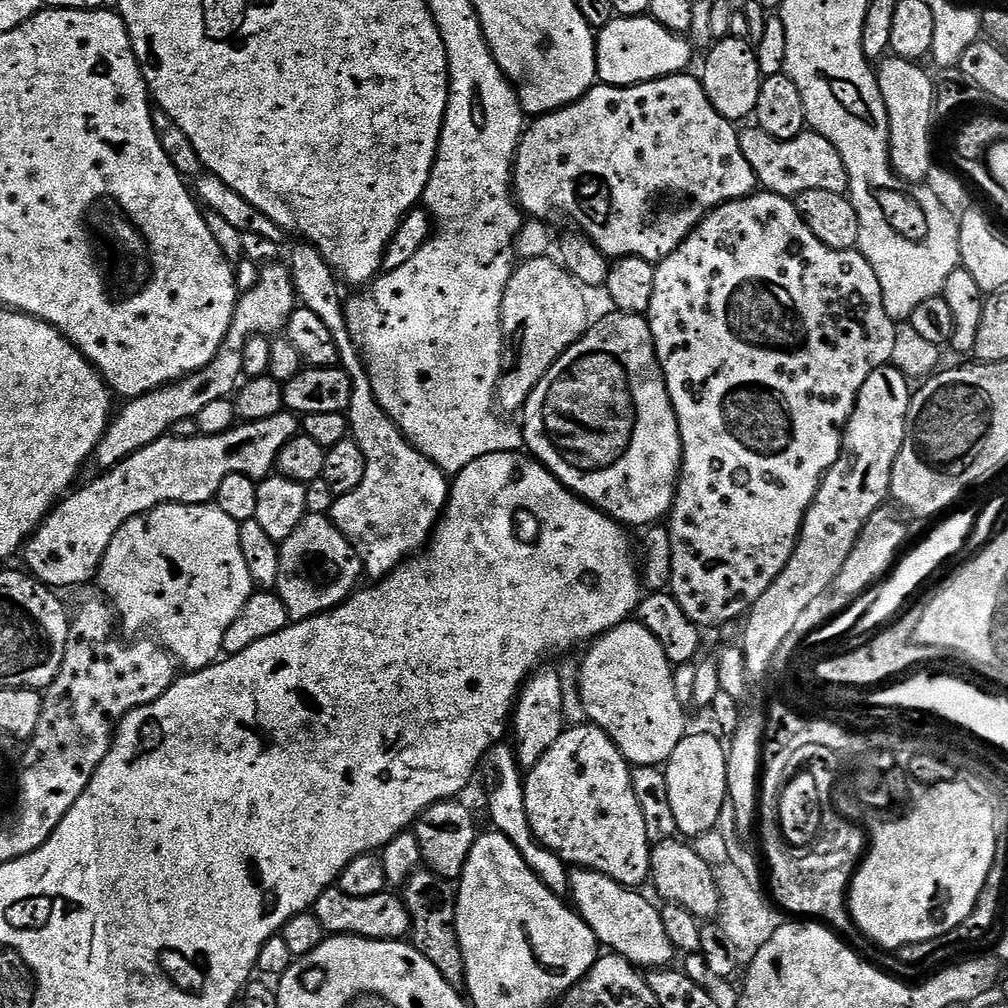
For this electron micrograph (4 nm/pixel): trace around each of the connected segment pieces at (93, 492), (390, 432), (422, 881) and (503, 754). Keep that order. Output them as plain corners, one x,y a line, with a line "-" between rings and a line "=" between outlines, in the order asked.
285,410
274,418
237,423
227,432
218,433
217,436
161,436
159,440
137,450
134,455
127,456
122,463
108,472
89,479
85,488
77,487
57,503
44,517
40,527
29,536
28,543
22,549
22,557
24,556
25,562
28,563
27,571
53,590
86,583
91,576
93,579
97,575
114,534
118,534
118,530
130,518
140,516
160,504
206,504
215,501
218,486
222,486
222,481
230,478
230,474
246,474
257,482
273,475
277,467
277,456
287,443
297,437
301,428
301,421
293,413
=
307,242
300,244
295,248
290,262
288,261
289,271
292,273
292,280
295,282
297,299
303,307
312,310
329,327
335,345
338,346
340,366
352,380
351,406
348,407
346,413
350,434
362,450
363,457
367,460
366,474
363,475
362,482
350,494
337,497
330,513
330,519
358,554
363,571
367,575
369,573
372,576
371,579
381,580
396,569
400,563
419,553
429,543
448,502
450,482
447,475
440,468
434,466
429,459
426,459
418,449
409,443
407,438
398,430
397,424
378,406
363,355
356,343
353,342
352,335
349,332
349,326
344,314
344,294
340,292
339,279
316,247
=
421,870
403,885
402,899
408,907
409,916
412,917
411,943
441,971
442,976
453,987
457,990
463,989
466,966
455,924
457,885
445,876
439,876
437,872
=
501,742
488,753
486,764
492,767
496,775
496,785
488,796
488,812
492,815
491,827
495,831
505,835
521,852
526,865
541,879
552,892
564,894
569,891
569,865
564,863
559,854
545,848
536,835
532,832
530,818
526,814
526,798
524,797
525,777
522,775
520,763
516,760
513,745
508,742

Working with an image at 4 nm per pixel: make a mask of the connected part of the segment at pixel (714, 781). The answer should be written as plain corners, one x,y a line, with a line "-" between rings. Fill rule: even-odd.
700,732
697,736
685,734
682,742
678,742
678,750
674,750
674,754
666,765
666,784
669,786
674,821
679,831
685,832
683,833
685,837
690,836
688,838
697,838
706,832
713,831
719,825
716,823
719,822
724,808
726,812
729,749
725,741
719,735
716,736
711,736
708,732

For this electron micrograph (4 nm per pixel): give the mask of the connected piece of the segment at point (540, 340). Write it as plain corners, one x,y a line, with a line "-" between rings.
547,255
535,260
524,260
513,271
502,298
502,330
504,331
504,370
496,384
496,398
505,413
519,413
530,398
534,386
554,366
554,362
575,340
580,339
590,327
588,320
588,300
585,289
577,284
564,265

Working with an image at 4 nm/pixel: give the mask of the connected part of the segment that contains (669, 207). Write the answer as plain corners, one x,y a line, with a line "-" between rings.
689,74
663,76
645,84
635,84
629,88
616,88
612,84
597,83
581,100
559,108
557,112
545,112
535,117
525,131
520,148
516,151
514,165
514,195
523,211
529,217
547,221
556,216
569,216
577,224
579,231
587,236
592,244
609,258
637,256
643,260
659,262
664,260
694,231
709,212
731,200
742,200
757,191
758,181
750,162
746,162
746,154
742,154
740,132
733,121
727,120
706,98
706,90
699,79

